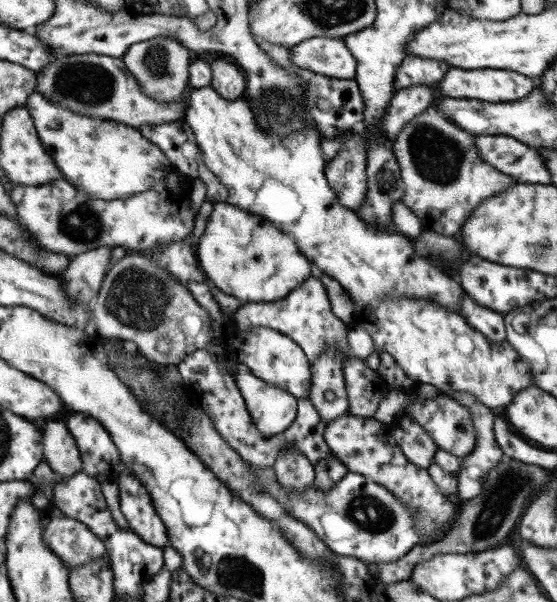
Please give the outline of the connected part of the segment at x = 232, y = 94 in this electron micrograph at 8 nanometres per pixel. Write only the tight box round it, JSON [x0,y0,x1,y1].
[210,56,245,100]

